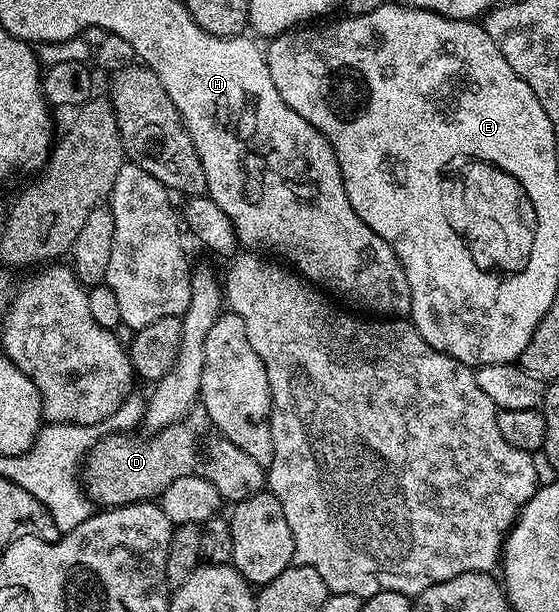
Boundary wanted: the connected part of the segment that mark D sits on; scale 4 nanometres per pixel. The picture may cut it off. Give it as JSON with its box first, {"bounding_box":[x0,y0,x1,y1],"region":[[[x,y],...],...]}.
{"bounding_box":[83,408,267,508],"region":[[[195,408],[187,416],[183,416],[183,420],[145,436],[149,438],[132,438],[135,436],[129,432],[109,432],[106,435],[106,438],[105,435],[98,437],[97,443],[89,449],[83,463],[85,493],[89,495],[90,502],[101,508],[160,499],[167,484],[171,484],[171,480],[179,480],[179,476],[199,476],[215,484],[219,496],[229,504],[236,504],[260,494],[267,486],[266,467],[255,464],[255,460],[251,460],[247,452],[235,448],[231,440],[224,438],[213,427],[213,421],[201,408]]]}

